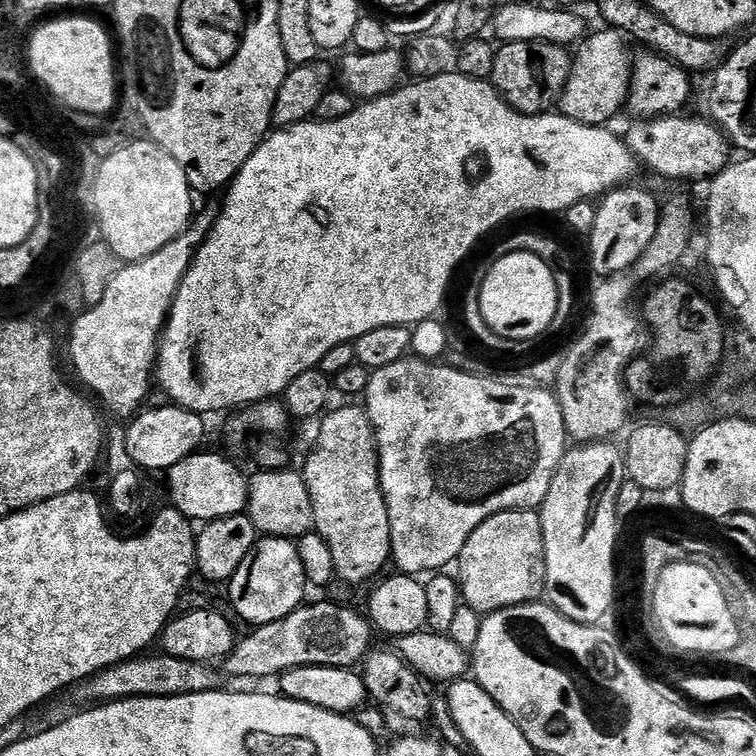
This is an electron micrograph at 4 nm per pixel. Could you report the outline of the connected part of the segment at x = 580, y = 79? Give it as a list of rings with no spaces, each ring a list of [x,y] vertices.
[[[615,30],[603,31],[596,32],[593,36],[591,33],[575,49],[570,78],[558,105],[561,116],[579,124],[588,124],[592,128],[611,125],[611,120],[620,111],[625,111],[628,91],[632,85],[634,56],[633,53],[628,53],[629,41]]]

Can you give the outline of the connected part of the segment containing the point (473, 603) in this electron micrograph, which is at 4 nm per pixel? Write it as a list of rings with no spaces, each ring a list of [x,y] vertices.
[[[533,509],[502,511],[470,534],[456,559],[456,578],[463,603],[488,615],[512,605],[537,603],[545,595],[545,538],[541,518]]]

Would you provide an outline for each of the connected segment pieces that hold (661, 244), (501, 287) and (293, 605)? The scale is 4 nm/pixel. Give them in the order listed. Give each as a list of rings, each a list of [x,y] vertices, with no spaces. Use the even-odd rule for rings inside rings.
[[[676,192],[665,204],[663,201],[659,205],[658,212],[654,238],[650,242],[650,246],[646,246],[642,258],[638,258],[638,262],[632,267],[630,274],[621,274],[599,281],[600,285],[592,292],[592,313],[588,316],[588,325],[585,326],[584,333],[569,346],[568,353],[563,353],[560,361],[554,395],[560,403],[564,428],[568,432],[569,441],[575,442],[577,445],[608,442],[613,439],[612,435],[615,432],[623,430],[624,423],[628,420],[628,404],[630,405],[625,391],[624,372],[627,370],[628,364],[639,353],[636,351],[640,348],[640,326],[642,327],[642,320],[637,309],[636,312],[632,309],[632,299],[636,296],[636,280],[652,280],[655,276],[663,277],[668,274],[663,274],[663,272],[670,271],[688,252],[688,243],[692,240],[691,198],[684,192]]]
[[[512,252],[491,261],[492,269],[478,285],[480,309],[486,326],[504,340],[532,340],[556,322],[558,286],[553,265],[536,254]]]
[[[277,536],[257,539],[250,554],[242,558],[242,566],[227,581],[228,600],[232,608],[249,626],[278,622],[305,603],[304,588],[309,587],[303,572],[302,560],[297,545],[291,540]]]

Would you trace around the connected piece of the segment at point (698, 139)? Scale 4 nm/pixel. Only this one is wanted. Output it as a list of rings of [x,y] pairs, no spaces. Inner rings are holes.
[[[684,114],[640,118],[626,135],[626,143],[637,161],[643,167],[645,164],[656,176],[665,176],[668,180],[708,182],[728,167],[734,148],[715,123],[705,120],[687,120]]]

